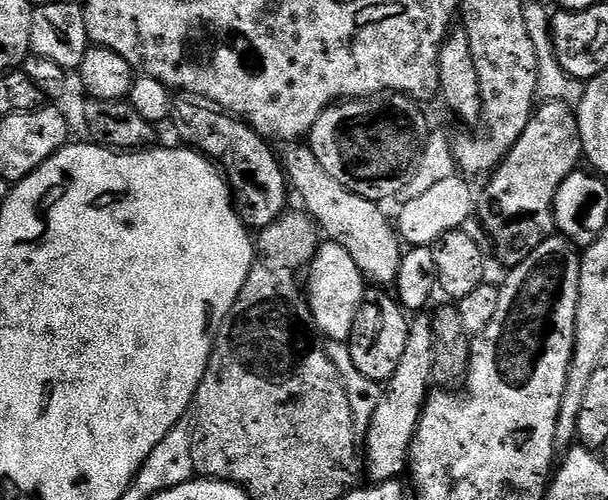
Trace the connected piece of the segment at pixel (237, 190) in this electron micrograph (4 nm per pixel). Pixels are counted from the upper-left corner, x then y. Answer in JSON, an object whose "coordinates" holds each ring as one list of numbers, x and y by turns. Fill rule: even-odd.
{"coordinates":[[186,96,179,99,179,102,177,99,172,106,175,132,186,141,183,143,187,147,206,155,211,162,220,167,230,184,234,208,247,227,260,232,265,226,271,226,277,218,287,213,288,179,281,161,270,151,271,143,233,114,227,114,213,105,203,104]]}

